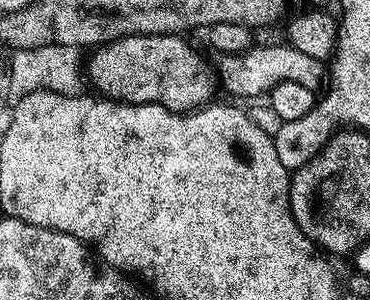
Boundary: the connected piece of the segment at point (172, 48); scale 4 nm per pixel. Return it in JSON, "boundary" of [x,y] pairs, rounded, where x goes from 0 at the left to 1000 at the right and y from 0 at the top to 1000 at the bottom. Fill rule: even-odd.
{"boundary":[[[370,113],[262,157],[246,177],[254,183],[246,187],[243,210],[227,220],[230,257],[235,247],[246,280],[268,300],[262,310],[303,343],[346,353],[422,347],[473,373],[522,373],[570,337],[568,310],[578,287],[584,300],[584,280],[557,247],[543,207],[524,183],[522,160],[503,153],[489,127],[473,113]]]}

